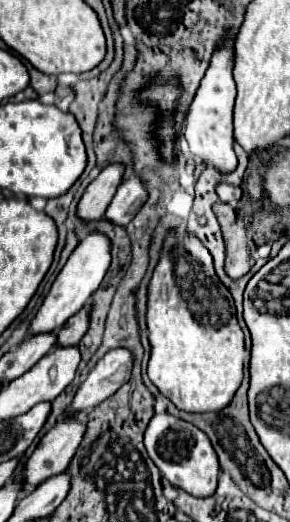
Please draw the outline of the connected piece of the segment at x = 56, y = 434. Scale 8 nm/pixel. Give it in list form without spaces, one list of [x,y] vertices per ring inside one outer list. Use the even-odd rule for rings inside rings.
[[[79,418],[59,420],[55,428],[41,438],[35,452],[29,456],[23,468],[25,490],[27,486],[37,488],[47,478],[61,474],[69,466],[75,450],[79,448],[83,434],[85,426]]]

